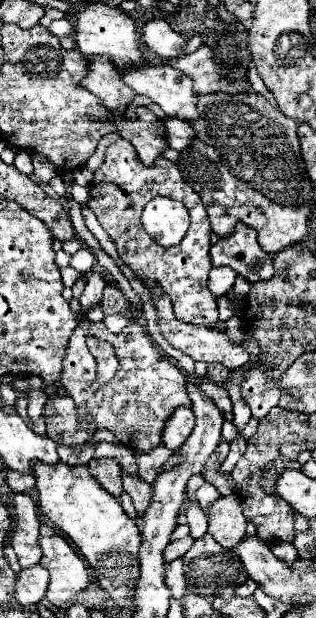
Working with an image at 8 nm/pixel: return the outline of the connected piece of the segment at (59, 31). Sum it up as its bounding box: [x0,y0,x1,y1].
[48,19,74,37]

